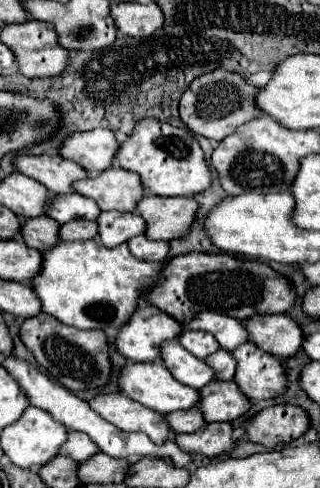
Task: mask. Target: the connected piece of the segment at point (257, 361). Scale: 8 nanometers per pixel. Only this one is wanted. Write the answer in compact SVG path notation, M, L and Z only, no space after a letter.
M251 342L235 348L231 356L237 362L233 380L249 400L275 398L285 390L287 378L279 358L259 350Z

